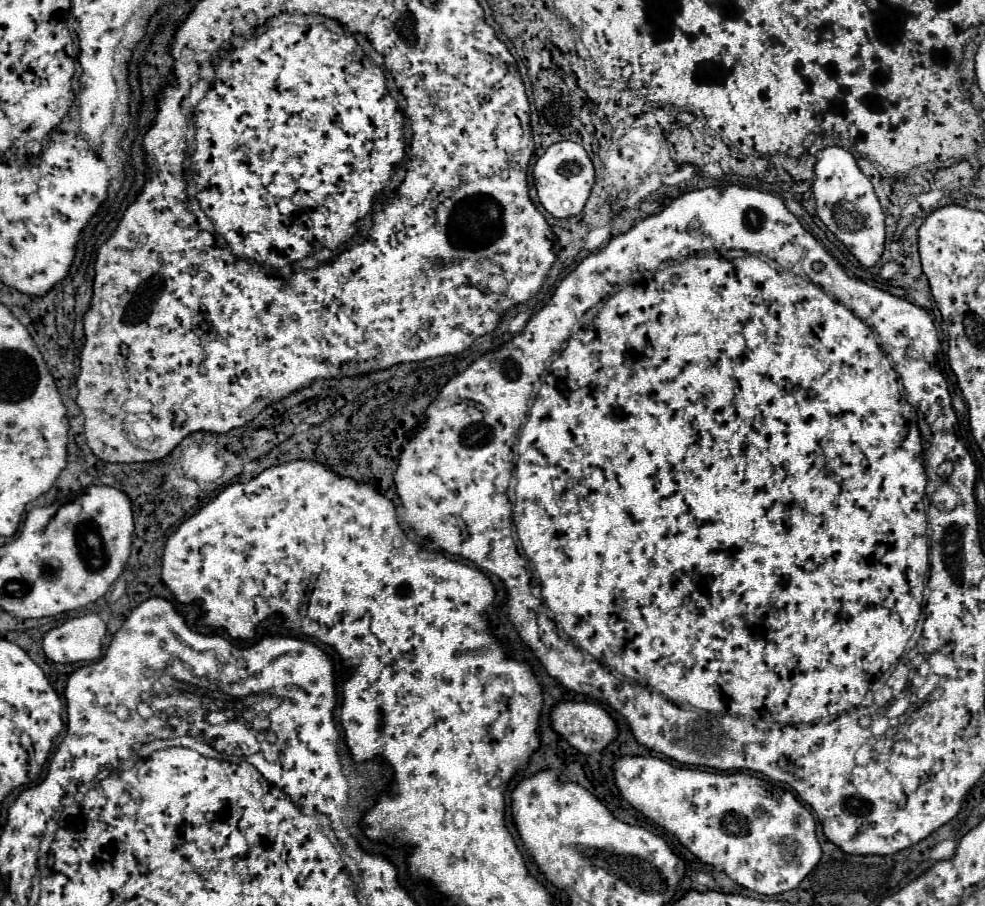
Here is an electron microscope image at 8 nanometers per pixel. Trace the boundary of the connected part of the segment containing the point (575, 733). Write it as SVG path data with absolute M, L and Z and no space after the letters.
M561 702L551 712L553 730L583 754L603 752L619 736L617 722L599 704Z

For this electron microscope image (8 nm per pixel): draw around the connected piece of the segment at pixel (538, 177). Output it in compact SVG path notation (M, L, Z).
M569 140L549 146L547 152L537 160L537 164L533 168L533 176L535 176L535 188L537 188L543 208L549 214L553 214L555 218L577 216L583 210L583 206L589 198L589 192L595 184L593 162L589 160L585 148L581 144L569 142Z

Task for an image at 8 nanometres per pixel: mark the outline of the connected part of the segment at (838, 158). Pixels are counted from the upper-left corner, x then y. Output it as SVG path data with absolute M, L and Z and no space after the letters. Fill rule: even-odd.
M831 146L817 154L813 194L817 200L817 216L825 226L849 248L861 266L875 266L885 248L885 214L871 180L857 168L855 158L847 150Z

